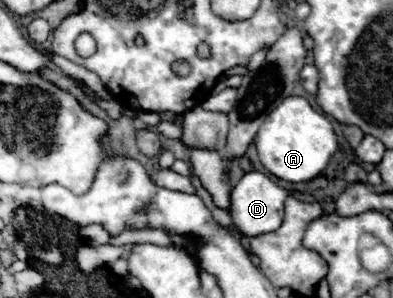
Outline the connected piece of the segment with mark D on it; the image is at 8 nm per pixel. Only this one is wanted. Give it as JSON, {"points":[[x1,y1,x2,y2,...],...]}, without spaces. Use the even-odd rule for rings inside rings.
{"points":[[247,172,237,186,231,190,231,218,237,228,247,236,265,234,269,230,277,230,283,218,283,202,287,198,287,190,279,188,267,174,263,172]]}

